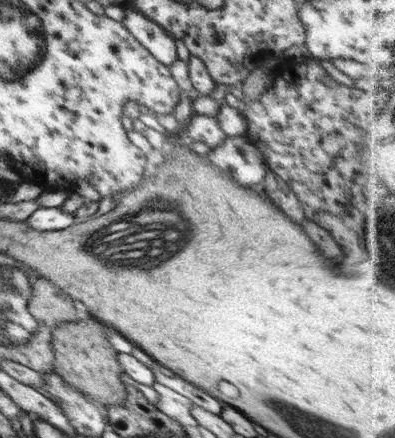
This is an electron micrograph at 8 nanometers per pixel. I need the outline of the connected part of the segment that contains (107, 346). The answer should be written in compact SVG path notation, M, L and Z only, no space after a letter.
M88 315L79 321L64 322L52 330L50 343L54 350L54 371L72 387L84 392L90 399L101 403L105 409L124 401L126 385L120 378L123 372L118 358L119 352L109 342L106 333L109 328L104 323Z

